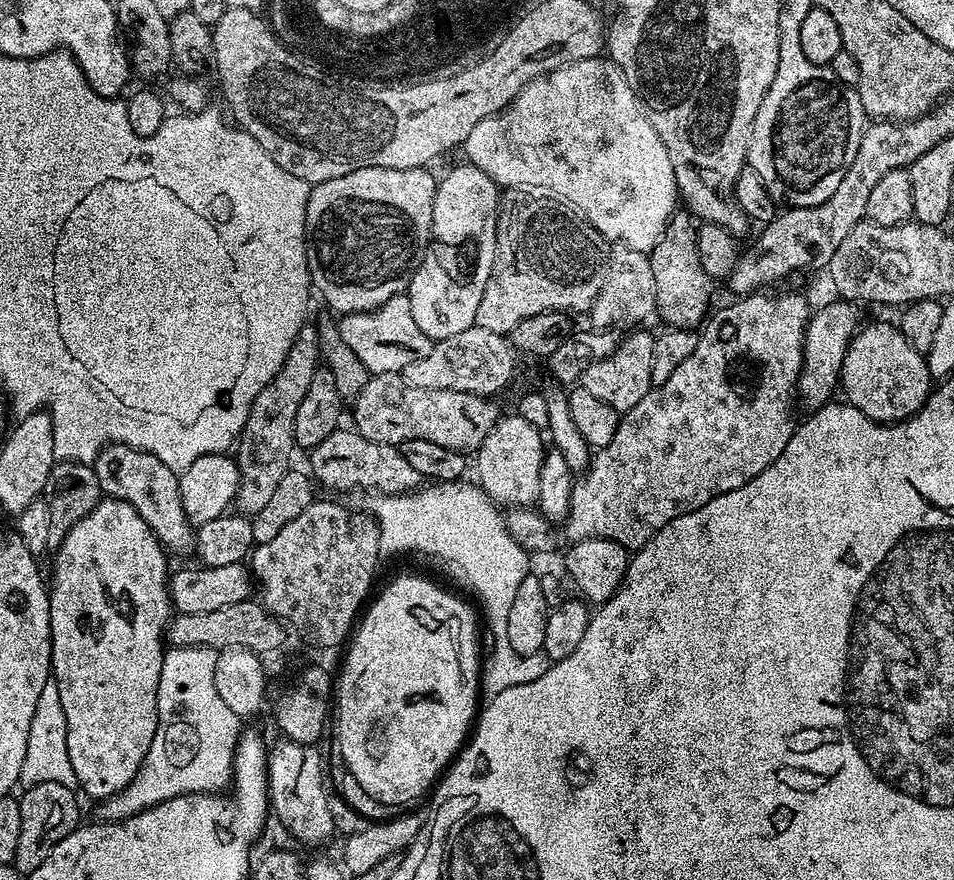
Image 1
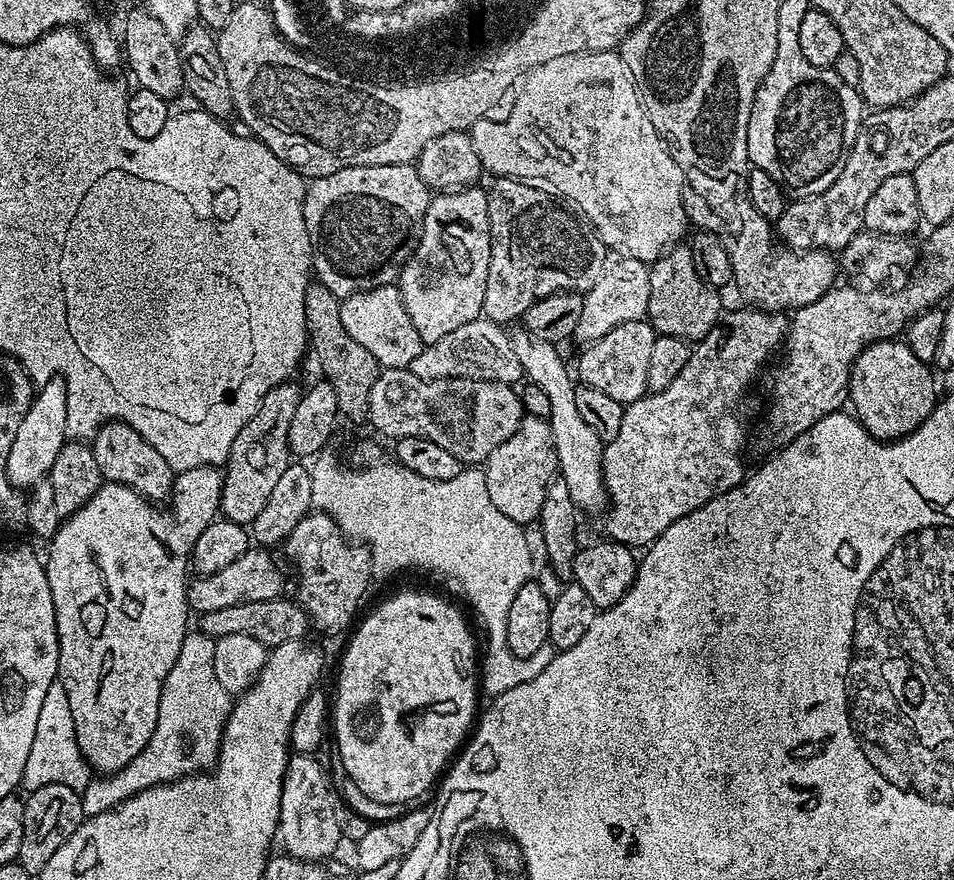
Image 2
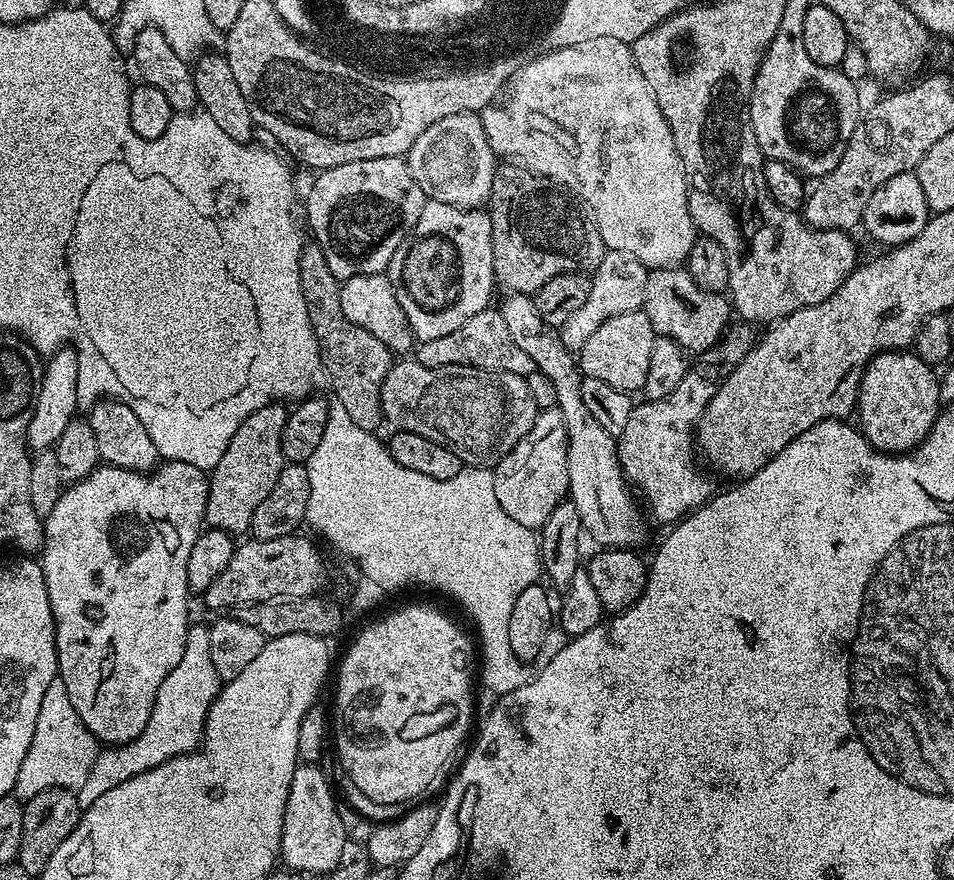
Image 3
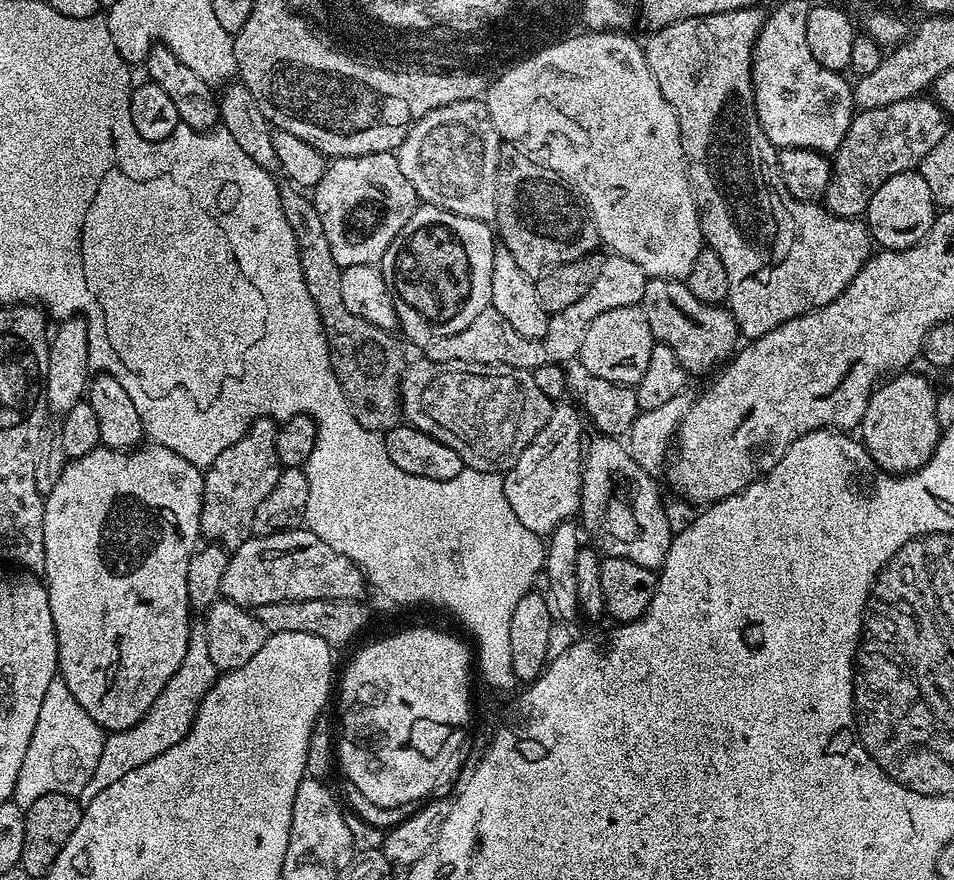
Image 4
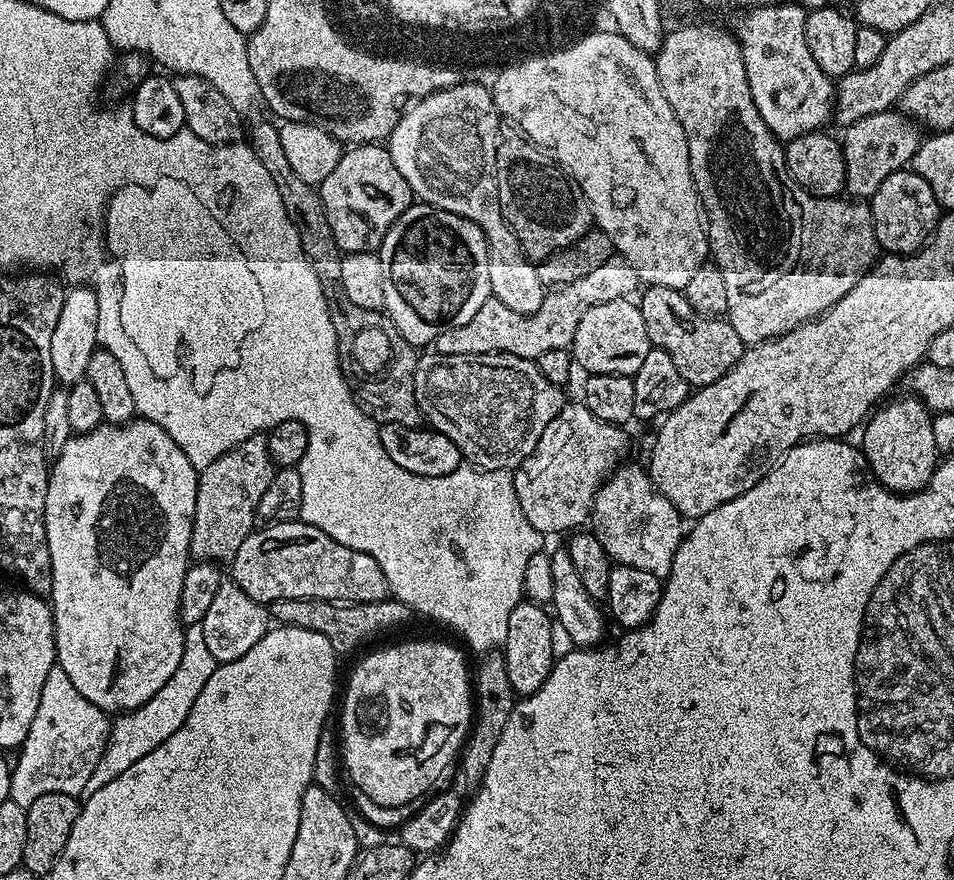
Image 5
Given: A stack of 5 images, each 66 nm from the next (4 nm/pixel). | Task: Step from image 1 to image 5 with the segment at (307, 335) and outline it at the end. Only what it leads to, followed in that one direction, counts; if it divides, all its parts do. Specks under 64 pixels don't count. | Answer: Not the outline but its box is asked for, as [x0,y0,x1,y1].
[190,435,274,565]

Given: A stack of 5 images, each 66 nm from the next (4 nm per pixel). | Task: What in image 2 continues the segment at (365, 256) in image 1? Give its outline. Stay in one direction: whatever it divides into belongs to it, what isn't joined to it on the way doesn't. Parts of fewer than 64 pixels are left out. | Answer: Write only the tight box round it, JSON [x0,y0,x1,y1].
[304,164,430,298]

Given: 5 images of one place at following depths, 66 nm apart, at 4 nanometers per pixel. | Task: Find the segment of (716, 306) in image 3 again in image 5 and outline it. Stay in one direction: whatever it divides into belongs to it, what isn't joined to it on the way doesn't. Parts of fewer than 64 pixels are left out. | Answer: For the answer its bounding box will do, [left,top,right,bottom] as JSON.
[638,284,746,389]

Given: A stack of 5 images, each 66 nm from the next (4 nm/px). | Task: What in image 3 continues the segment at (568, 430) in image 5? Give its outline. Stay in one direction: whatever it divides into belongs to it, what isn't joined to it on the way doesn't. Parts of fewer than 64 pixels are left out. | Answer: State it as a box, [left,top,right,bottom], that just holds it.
[494,407,569,530]

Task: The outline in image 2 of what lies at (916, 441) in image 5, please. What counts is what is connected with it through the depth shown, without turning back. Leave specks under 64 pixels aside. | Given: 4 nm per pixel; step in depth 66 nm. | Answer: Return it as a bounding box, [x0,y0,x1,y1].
[848,339,938,440]

